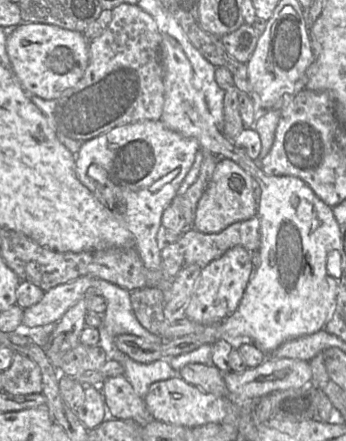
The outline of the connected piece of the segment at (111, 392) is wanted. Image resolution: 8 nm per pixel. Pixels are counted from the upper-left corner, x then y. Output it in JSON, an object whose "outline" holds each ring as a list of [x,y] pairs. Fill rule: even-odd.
{"outline":[[[124,374],[106,378],[101,392],[110,418],[131,419],[141,424],[151,419],[144,399],[137,395]]]}

